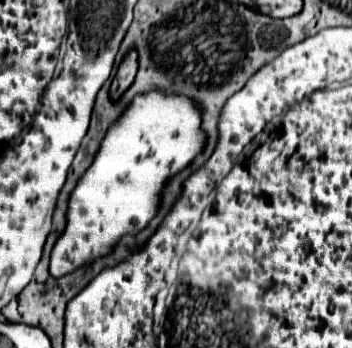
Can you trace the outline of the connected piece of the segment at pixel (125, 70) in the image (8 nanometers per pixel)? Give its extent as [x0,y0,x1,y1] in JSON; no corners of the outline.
[110,50,138,100]

